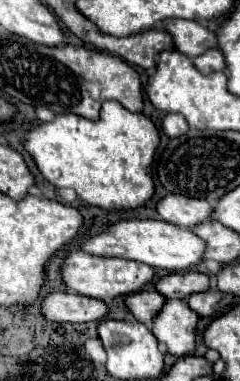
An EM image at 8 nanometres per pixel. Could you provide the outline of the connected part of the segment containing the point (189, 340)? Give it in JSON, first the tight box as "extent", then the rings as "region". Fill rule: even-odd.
{"extent":[152,301,198,357],"region":[[[170,301],[160,309],[152,321],[152,333],[158,341],[164,341],[168,353],[182,357],[194,351],[198,315],[188,309],[186,301]]]}

